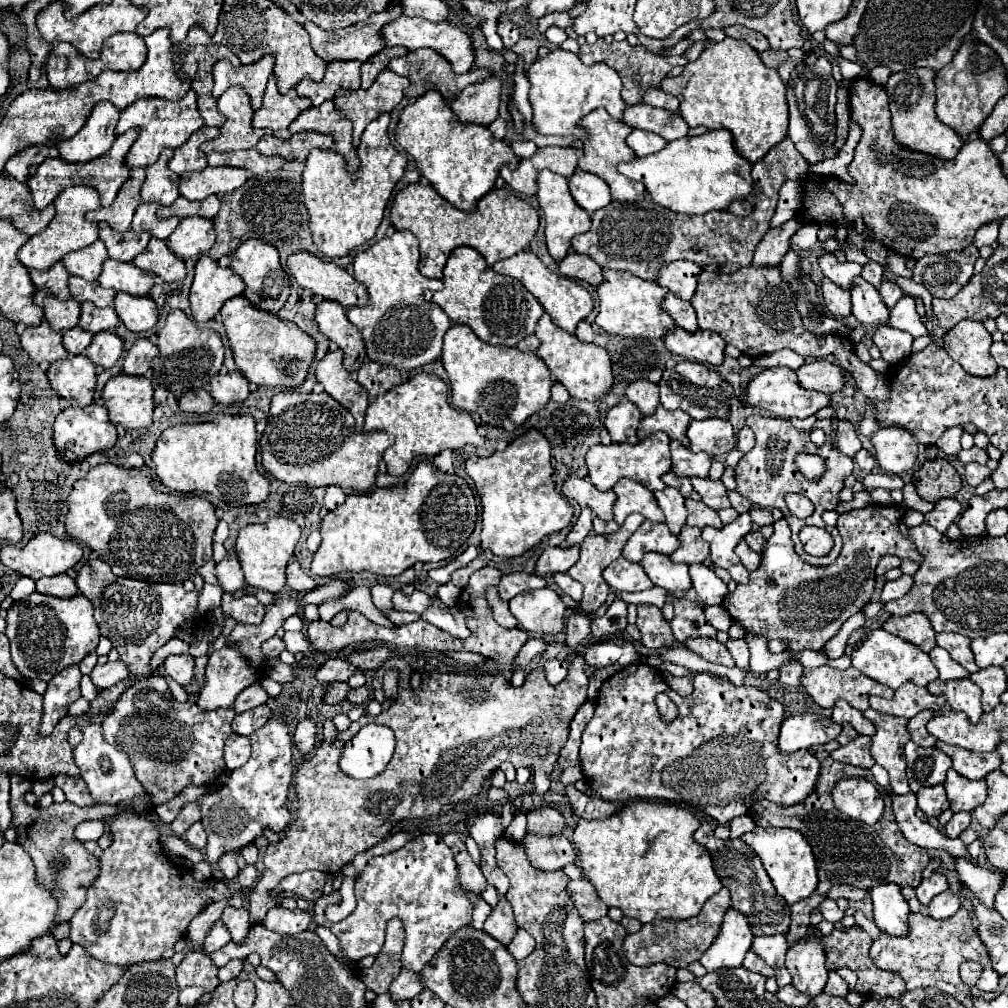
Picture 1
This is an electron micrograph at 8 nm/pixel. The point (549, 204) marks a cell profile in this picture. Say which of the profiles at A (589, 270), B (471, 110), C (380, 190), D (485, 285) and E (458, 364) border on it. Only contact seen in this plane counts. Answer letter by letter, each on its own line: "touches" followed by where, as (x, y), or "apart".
A: touches (565, 256)
B: apart
C: apart
D: apart
E: apart

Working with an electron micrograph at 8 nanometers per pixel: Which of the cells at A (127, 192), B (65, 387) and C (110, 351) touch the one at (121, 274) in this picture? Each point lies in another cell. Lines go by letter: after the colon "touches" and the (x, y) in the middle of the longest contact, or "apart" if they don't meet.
A: apart
B: apart
C: apart

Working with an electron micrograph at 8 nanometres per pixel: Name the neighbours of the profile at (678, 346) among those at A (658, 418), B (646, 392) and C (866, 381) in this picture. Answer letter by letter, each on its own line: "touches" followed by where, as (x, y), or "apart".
A: apart
B: apart
C: touches (715, 332)

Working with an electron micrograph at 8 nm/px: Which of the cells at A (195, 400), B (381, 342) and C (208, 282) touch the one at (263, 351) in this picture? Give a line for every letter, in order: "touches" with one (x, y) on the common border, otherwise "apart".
A: apart
B: apart
C: touches (226, 301)

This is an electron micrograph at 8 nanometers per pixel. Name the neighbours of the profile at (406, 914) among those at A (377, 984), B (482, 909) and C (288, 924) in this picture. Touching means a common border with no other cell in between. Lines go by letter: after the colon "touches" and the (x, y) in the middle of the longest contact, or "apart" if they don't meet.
A: touches (404, 941)
B: touches (471, 905)
C: touches (312, 917)

